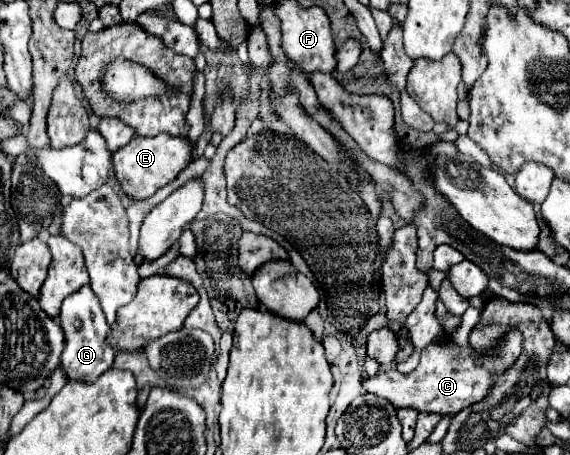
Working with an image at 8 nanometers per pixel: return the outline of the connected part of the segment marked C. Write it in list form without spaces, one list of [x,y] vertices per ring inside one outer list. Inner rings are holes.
[[[508,329],[508,333],[504,333],[504,337],[500,337],[500,341],[492,349],[482,353],[474,351],[470,345],[460,347],[454,339],[442,339],[422,349],[420,363],[412,373],[404,375],[396,369],[380,371],[378,375],[364,381],[364,389],[390,401],[396,409],[410,407],[420,413],[456,415],[460,413],[460,409],[466,409],[468,405],[474,405],[488,397],[496,377],[504,375],[510,365],[520,357],[520,353],[522,333],[518,329]]]

